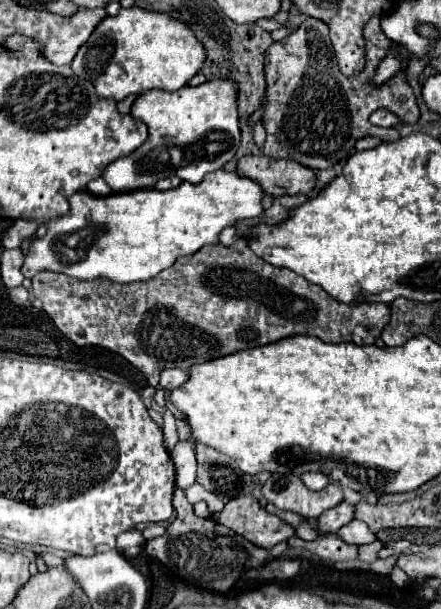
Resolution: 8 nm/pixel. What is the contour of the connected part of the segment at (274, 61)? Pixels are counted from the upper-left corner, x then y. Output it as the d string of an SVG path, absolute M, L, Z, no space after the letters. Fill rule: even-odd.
M375 17L367 27L369 63L363 69L363 79L347 79L337 67L329 31L319 19L307 19L285 39L271 43L265 55L267 103L261 123L267 131L267 141L263 155L271 159L293 159L309 169L327 169L327 163L333 165L341 161L343 153L351 155L355 141L361 137L371 135L383 141L397 141L397 129L381 129L369 123L369 115L379 107L393 111L405 123L415 123L419 119L419 107L407 81L407 67L397 71L387 83L371 83L381 59L385 59L387 51L393 47L391 39L383 37L379 19Z

